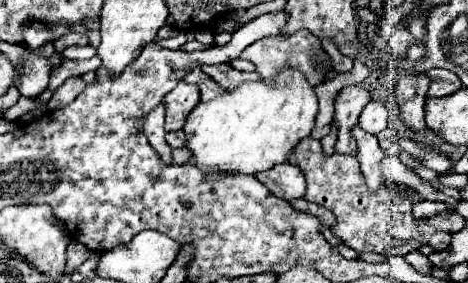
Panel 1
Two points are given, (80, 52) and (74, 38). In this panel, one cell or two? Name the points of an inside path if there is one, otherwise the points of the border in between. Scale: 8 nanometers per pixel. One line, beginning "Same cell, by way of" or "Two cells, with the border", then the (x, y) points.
Two cells, with the border (63, 56), (63, 53), (66, 51), (66, 48), (72, 46), (85, 46), (88, 44)

